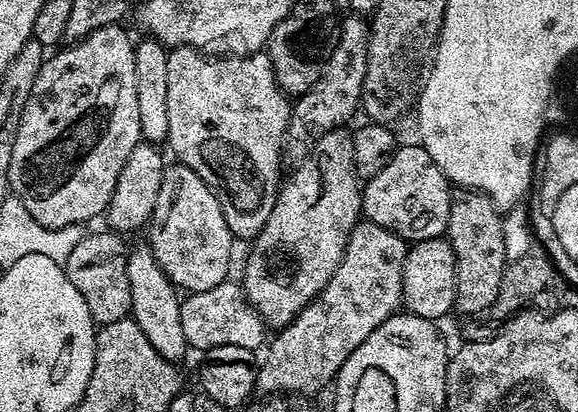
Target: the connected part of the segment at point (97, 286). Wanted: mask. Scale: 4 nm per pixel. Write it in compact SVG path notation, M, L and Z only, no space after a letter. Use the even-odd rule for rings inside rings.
M113 231L106 233L87 232L72 247L72 255L64 263L68 279L72 279L72 287L84 295L84 303L88 303L88 311L92 315L95 326L127 320L131 316L132 287L128 281L128 245L123 238Z

